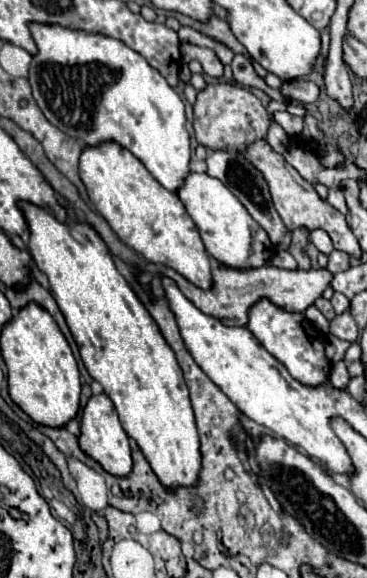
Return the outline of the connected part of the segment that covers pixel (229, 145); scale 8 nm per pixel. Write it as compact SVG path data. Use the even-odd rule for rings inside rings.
M216 83L208 85L204 91L198 93L194 105L194 131L196 141L212 151L230 151L230 153L244 153L246 147L258 139L266 139L270 117L260 103L248 89L232 83Z

